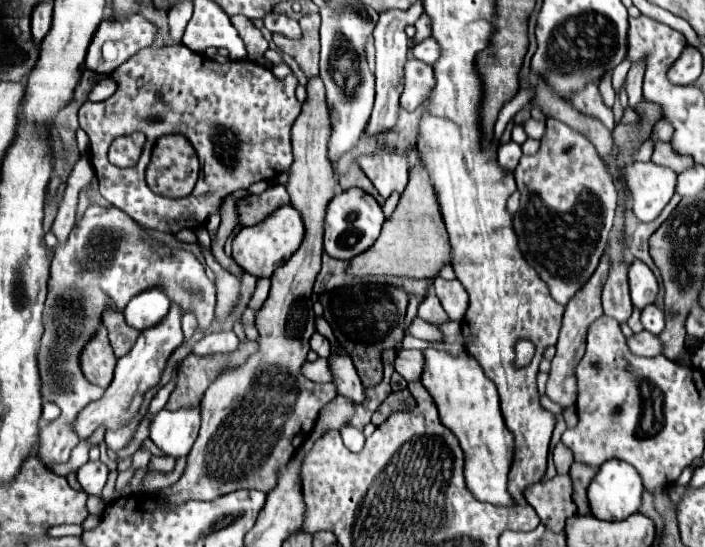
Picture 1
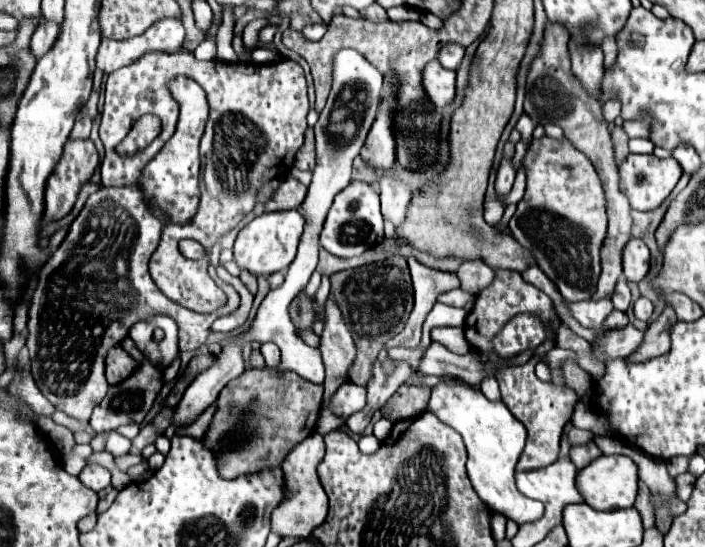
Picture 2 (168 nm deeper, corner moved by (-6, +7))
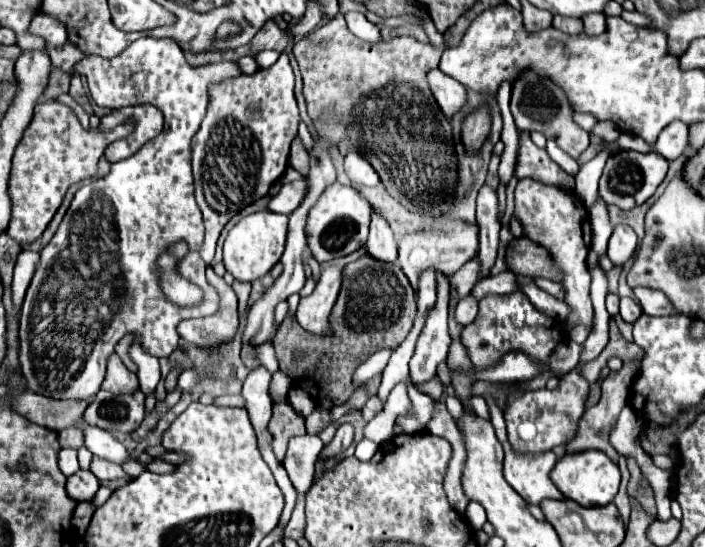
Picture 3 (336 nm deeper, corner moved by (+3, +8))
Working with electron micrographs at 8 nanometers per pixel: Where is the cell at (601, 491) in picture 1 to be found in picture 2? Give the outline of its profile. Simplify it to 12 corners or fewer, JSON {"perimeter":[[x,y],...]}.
{"perimeter":[[601,455],[579,471],[577,489],[597,511],[631,507],[637,465]]}

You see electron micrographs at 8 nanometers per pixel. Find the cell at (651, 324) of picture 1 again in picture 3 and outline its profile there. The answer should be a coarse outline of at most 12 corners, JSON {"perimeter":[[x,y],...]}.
{"perimeter":[[620,298],[620,316],[636,322],[642,308],[632,298]]}

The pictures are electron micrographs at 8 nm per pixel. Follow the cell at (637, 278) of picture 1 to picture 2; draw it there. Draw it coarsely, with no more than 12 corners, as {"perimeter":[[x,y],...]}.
{"perimeter":[[631,237],[623,253],[623,275],[639,283],[649,271],[649,249]]}

